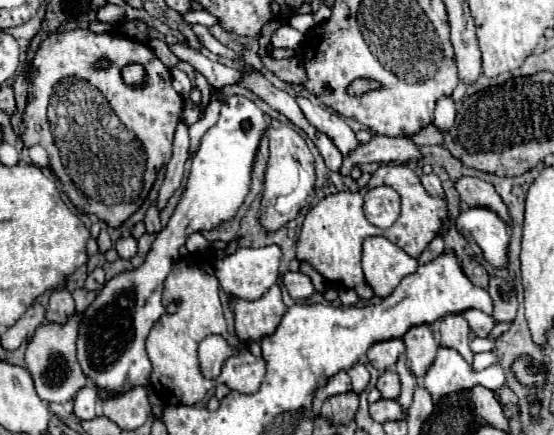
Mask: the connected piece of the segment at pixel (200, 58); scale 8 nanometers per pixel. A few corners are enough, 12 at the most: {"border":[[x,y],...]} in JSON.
{"border":[[186,44],[170,50],[204,74],[212,88],[236,84],[242,70],[208,60]]}

